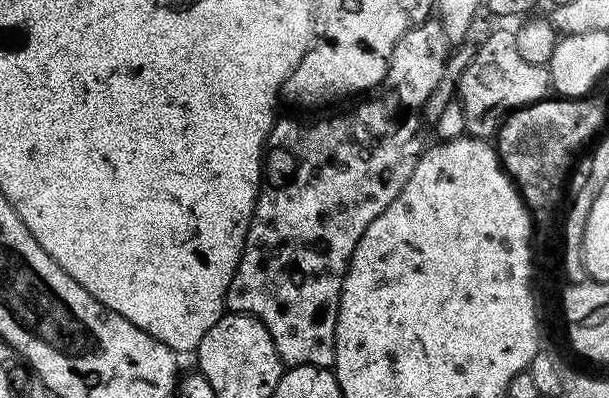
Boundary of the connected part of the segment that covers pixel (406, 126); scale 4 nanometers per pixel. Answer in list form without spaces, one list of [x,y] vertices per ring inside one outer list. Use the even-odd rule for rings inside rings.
[[[369,99],[366,103],[355,104],[350,111],[345,111],[342,115],[333,115],[330,119],[317,119],[314,123],[304,123],[301,119],[278,118],[269,130],[269,141],[263,156],[263,182],[260,191],[257,192],[257,204],[253,206],[253,217],[249,221],[241,260],[235,269],[235,277],[227,289],[225,306],[230,312],[253,315],[258,319],[271,333],[282,364],[289,367],[311,365],[312,367],[332,368],[335,361],[335,329],[341,300],[341,286],[345,281],[345,273],[349,270],[351,257],[355,253],[355,245],[359,245],[363,233],[367,233],[367,225],[371,225],[371,221],[375,221],[375,217],[379,217],[379,213],[383,213],[383,209],[387,209],[387,205],[391,205],[391,201],[399,197],[403,185],[407,185],[411,173],[415,173],[415,165],[421,159],[422,120],[420,118],[419,120],[396,119],[389,112],[390,104],[386,103],[380,103],[377,99]]]

